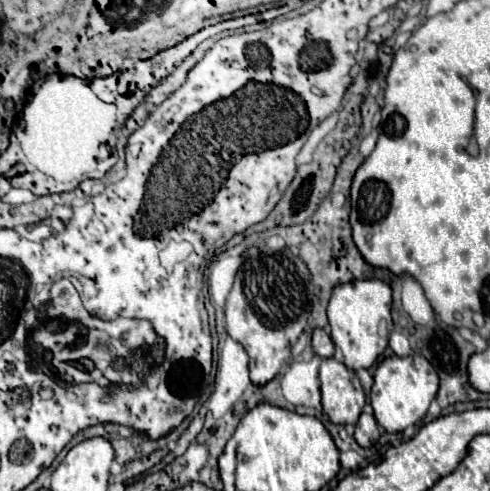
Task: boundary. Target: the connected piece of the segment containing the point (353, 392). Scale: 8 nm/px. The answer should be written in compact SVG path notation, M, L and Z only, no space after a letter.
M335 358L321 360L321 404L323 412L335 424L355 424L363 406L363 386L353 370Z

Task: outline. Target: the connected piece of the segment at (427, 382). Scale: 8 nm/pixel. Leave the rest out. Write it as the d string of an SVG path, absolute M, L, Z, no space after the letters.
M421 354L387 356L379 362L373 378L375 382L373 382L369 400L375 412L377 424L386 432L403 432L407 426L421 420L439 388L439 376L433 364Z

